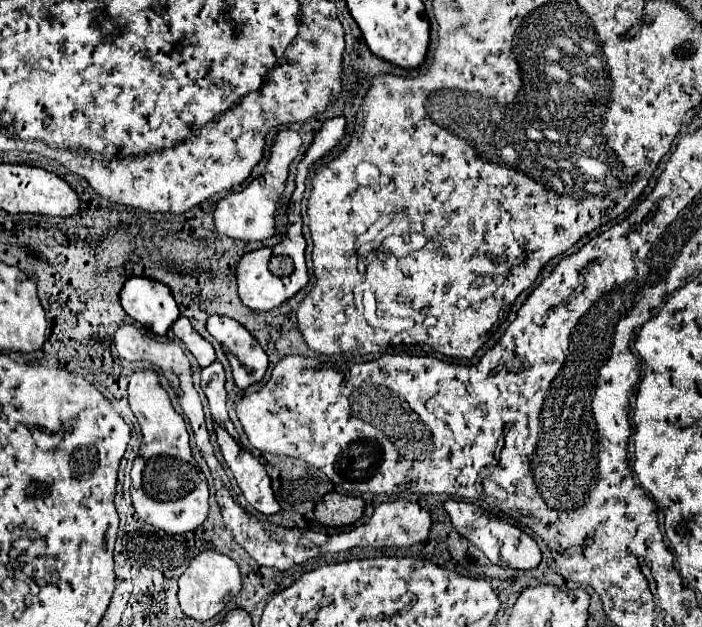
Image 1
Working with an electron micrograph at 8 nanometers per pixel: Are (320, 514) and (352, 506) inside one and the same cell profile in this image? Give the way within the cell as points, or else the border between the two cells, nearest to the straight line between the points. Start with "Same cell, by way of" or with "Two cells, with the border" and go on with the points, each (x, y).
Same cell, by way of (348, 503)

